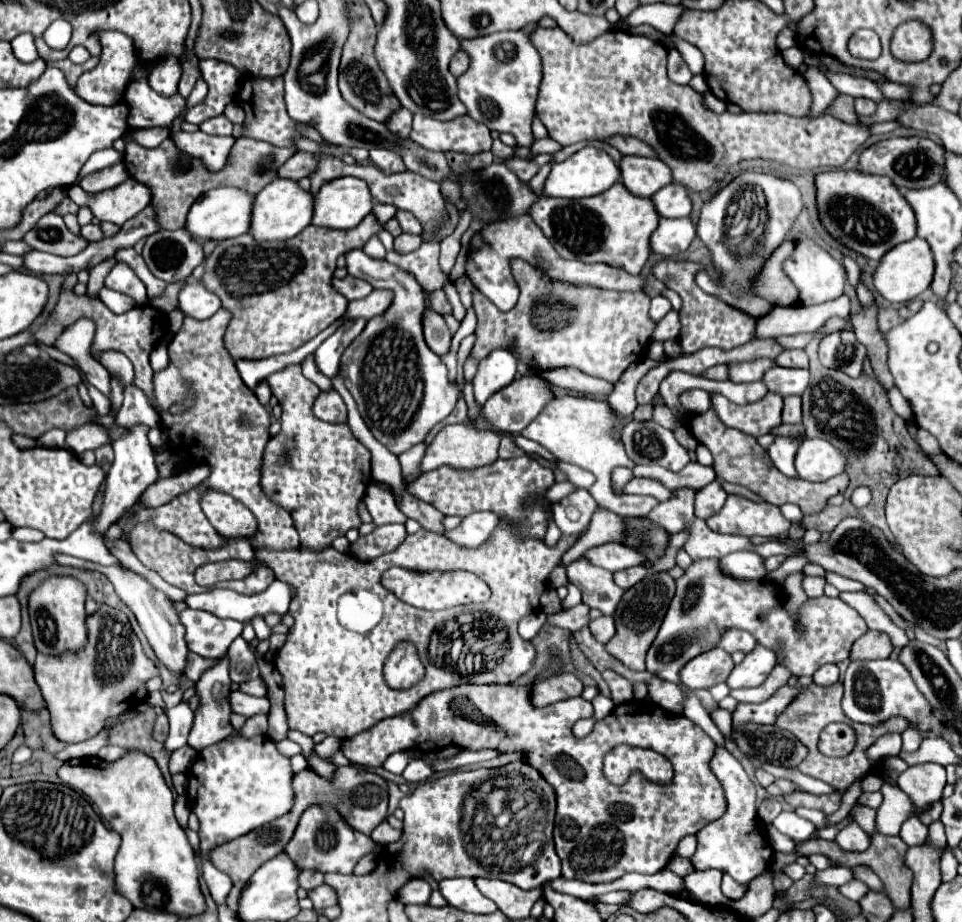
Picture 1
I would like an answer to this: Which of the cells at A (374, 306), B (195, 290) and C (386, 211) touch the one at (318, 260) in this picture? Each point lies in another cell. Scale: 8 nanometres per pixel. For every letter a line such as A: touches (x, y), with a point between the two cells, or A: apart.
A: touches (345, 310)
B: touches (211, 292)
C: touches (376, 220)

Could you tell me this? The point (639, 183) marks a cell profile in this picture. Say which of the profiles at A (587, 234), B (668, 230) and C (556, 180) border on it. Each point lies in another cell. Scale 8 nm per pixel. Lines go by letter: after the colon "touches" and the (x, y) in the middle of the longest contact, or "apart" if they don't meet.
A: touches (630, 191)
B: apart
C: touches (620, 171)

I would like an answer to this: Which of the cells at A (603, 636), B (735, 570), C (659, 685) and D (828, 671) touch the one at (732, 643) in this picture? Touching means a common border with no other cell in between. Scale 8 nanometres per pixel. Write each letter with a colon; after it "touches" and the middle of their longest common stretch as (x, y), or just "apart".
A: apart
B: apart
C: apart
D: apart

